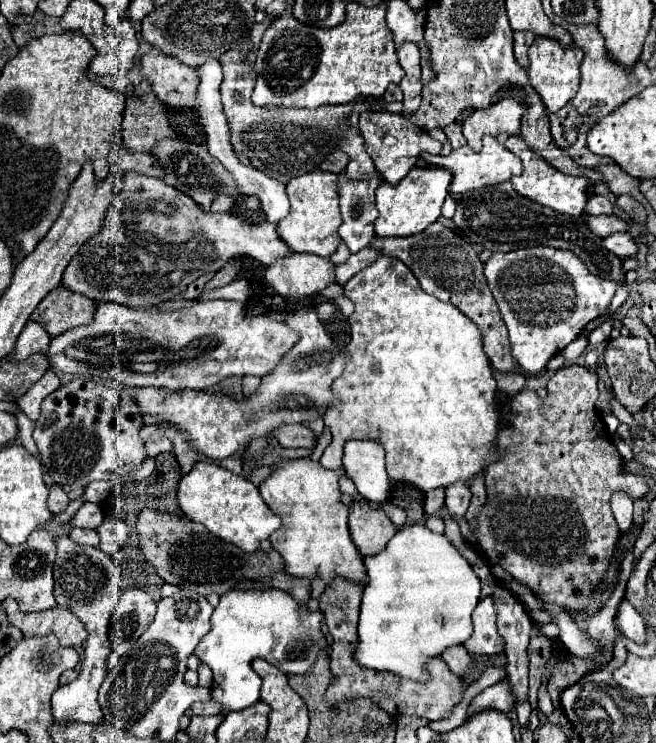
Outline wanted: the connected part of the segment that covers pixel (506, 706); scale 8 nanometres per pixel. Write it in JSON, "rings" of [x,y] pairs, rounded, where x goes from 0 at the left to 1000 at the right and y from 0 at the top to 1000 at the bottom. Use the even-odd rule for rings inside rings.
{"rings":[[[761,917],[742,927],[736,927],[715,949],[715,962],[724,962],[730,957],[739,957],[739,954],[755,954],[755,957],[764,957],[764,960],[773,960],[779,952],[785,949],[782,943],[782,933],[779,933],[779,922],[776,917]]]}

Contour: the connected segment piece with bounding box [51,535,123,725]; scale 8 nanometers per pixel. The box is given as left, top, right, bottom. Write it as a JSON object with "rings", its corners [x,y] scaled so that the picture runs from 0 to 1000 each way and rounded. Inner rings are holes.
{"rings":[[[105,720],[87,723],[84,734],[87,734],[87,752],[81,758],[81,769],[84,769],[81,779],[84,779],[87,814],[102,814],[130,838],[136,857],[130,865],[130,887],[120,911],[105,922],[93,922],[78,938],[81,970],[87,976],[105,976],[111,970],[154,973],[157,962],[148,946],[148,930],[163,908],[163,884],[169,879],[166,838],[172,820],[188,798],[184,769],[160,742],[136,734],[120,734]]]}

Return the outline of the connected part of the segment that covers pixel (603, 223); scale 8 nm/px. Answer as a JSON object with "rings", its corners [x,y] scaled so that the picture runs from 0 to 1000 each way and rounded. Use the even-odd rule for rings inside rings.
{"rings":[[[895,289],[892,292],[892,300],[898,303],[901,311],[907,311],[913,319],[928,319],[931,314],[941,314],[941,311],[959,311],[959,300],[944,295],[941,289],[919,289],[919,292],[904,292],[904,289]]]}

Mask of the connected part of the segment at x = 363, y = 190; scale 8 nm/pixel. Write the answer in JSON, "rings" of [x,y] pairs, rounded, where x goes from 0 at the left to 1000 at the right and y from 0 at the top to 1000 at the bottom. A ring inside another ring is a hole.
{"rings":[[[517,233],[517,262],[520,262],[520,289],[523,303],[517,306],[520,322],[529,327],[535,341],[556,335],[569,314],[569,300],[578,289],[572,279],[572,254],[578,238],[535,244],[526,233]]]}

